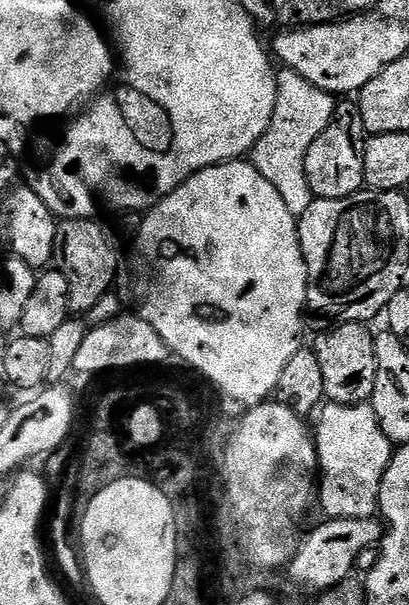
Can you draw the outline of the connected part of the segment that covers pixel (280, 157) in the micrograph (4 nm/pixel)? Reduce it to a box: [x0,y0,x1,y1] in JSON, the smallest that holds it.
[251,70,338,218]

